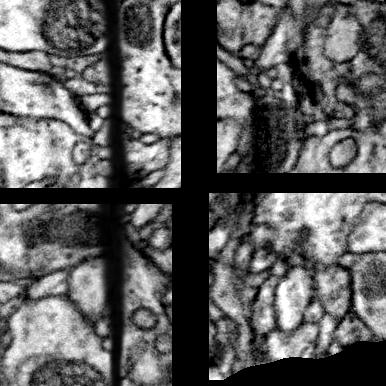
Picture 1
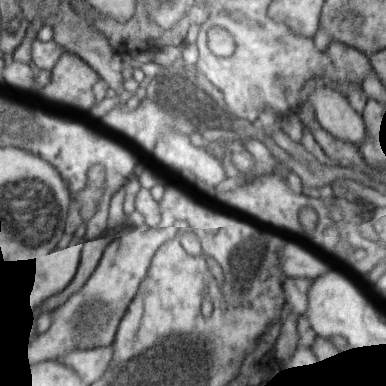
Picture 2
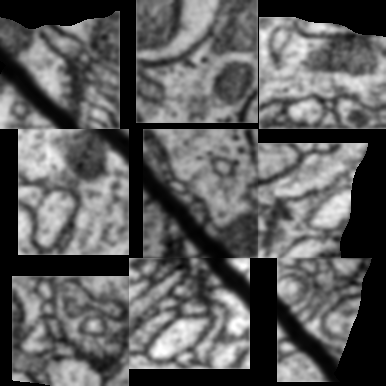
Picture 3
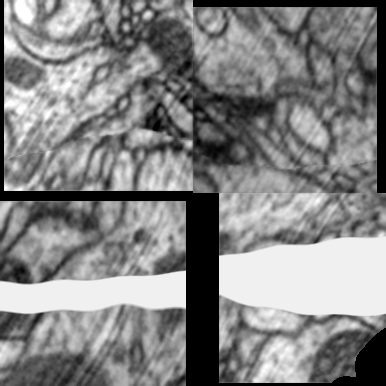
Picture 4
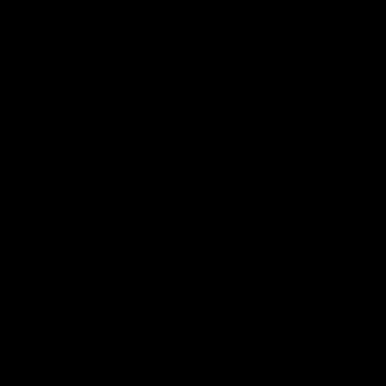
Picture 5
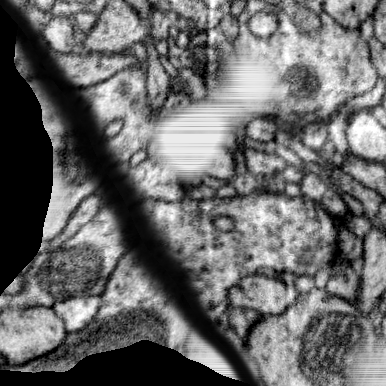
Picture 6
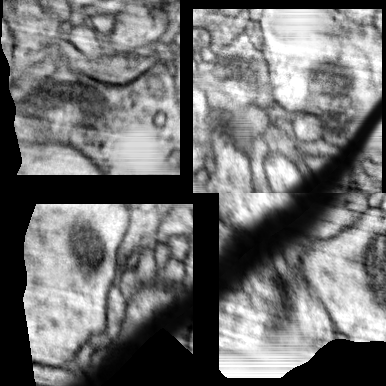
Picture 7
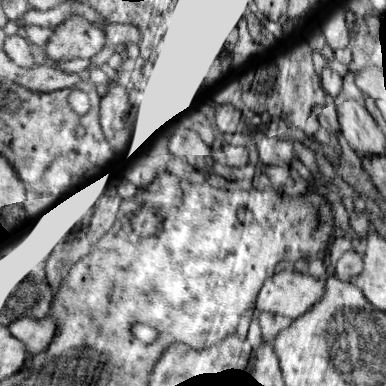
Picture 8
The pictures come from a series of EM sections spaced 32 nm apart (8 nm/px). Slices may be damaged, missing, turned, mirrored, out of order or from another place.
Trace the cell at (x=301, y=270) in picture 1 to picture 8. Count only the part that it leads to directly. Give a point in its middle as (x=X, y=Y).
(x=360, y=130)

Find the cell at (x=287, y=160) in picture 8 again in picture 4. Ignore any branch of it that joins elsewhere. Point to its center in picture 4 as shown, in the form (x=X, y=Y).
(x=208, y=133)

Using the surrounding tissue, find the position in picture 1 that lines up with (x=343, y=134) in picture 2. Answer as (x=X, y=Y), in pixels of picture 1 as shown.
(x=278, y=312)

